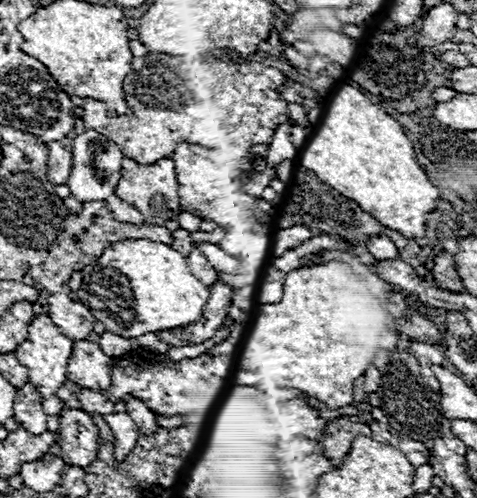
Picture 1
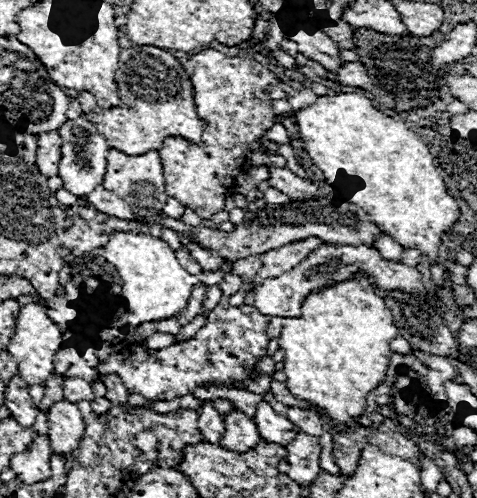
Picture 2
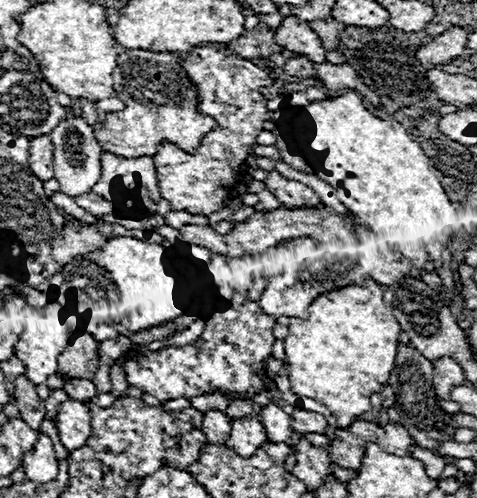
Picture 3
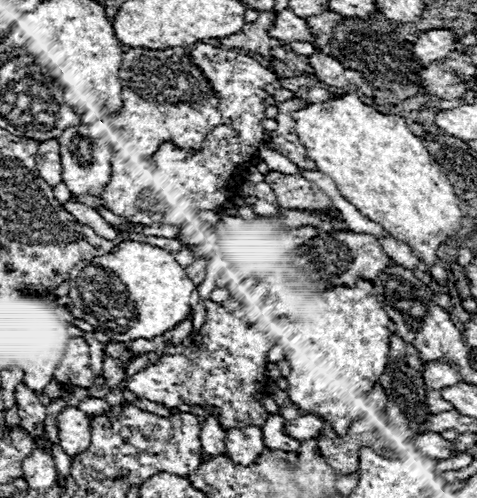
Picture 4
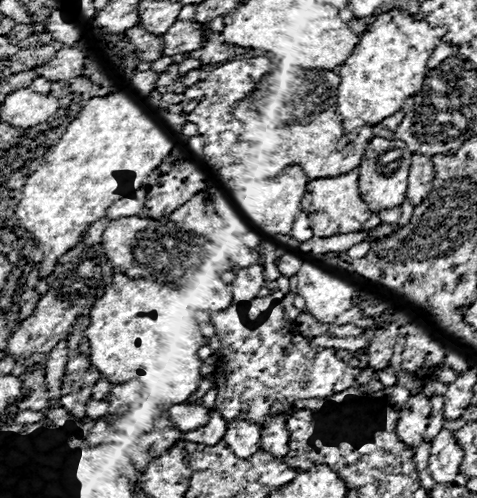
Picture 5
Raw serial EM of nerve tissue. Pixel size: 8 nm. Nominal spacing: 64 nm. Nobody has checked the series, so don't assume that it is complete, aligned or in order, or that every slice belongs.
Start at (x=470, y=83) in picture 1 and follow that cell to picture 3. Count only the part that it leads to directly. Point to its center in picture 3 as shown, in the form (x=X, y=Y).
(x=456, y=89)

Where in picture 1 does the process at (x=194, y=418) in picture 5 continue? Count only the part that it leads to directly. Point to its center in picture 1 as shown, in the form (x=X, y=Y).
(x=302, y=419)

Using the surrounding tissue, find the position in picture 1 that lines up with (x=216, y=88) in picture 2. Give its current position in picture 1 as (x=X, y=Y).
(x=226, y=88)

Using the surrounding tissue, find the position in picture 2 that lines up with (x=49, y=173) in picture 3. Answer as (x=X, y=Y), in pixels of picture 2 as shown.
(x=55, y=172)

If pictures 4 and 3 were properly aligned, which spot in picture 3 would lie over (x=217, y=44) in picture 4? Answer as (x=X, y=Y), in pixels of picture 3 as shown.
(x=215, y=49)

